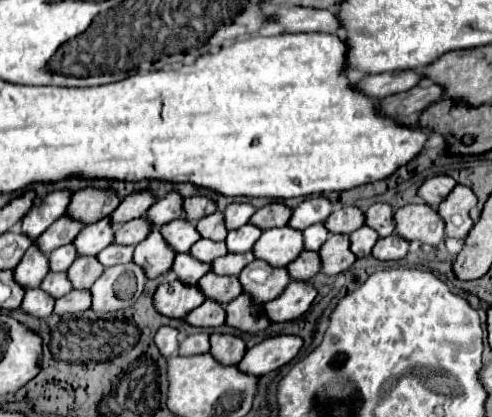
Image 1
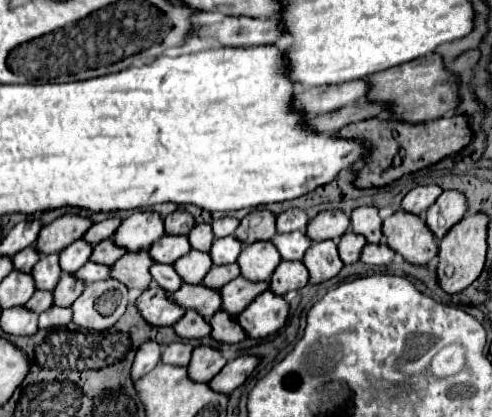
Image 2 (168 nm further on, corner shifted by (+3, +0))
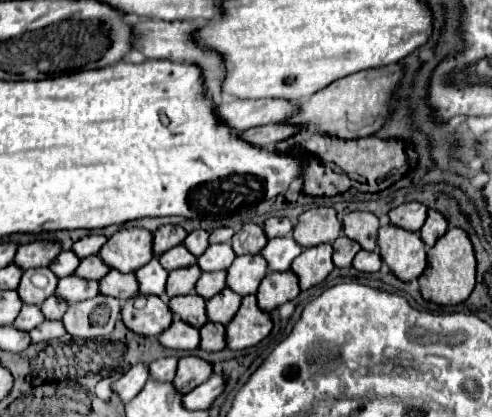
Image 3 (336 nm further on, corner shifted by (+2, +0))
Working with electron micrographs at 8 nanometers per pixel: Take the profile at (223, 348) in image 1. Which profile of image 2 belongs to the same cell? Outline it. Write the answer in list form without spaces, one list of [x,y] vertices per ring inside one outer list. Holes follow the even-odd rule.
[[[199,346],[191,354],[187,374],[191,374],[193,382],[209,382],[225,364],[227,360],[215,348]]]

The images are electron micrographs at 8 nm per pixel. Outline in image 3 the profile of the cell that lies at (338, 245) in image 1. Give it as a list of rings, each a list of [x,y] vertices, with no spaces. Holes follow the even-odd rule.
[[[320,244],[314,248],[302,250],[302,254],[294,258],[292,272],[296,272],[302,290],[308,290],[320,284],[334,270],[332,252],[334,250],[330,244]]]

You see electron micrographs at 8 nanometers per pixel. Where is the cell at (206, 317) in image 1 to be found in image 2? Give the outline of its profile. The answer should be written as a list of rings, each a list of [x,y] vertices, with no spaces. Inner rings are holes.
[[[187,310],[183,314],[183,318],[179,322],[175,322],[173,330],[183,340],[199,340],[199,338],[205,338],[209,334],[211,326],[195,310]]]

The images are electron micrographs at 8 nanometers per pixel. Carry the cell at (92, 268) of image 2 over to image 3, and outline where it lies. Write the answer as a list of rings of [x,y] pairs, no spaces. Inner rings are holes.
[[[72,274],[72,276],[66,276],[58,282],[56,294],[72,304],[72,302],[80,302],[80,300],[96,296],[98,286],[100,286],[98,280],[86,280],[86,278],[80,278],[80,276]]]

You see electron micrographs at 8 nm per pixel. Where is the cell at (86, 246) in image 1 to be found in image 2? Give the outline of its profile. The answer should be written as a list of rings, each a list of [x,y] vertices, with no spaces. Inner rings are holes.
[[[77,240],[71,246],[67,246],[65,250],[59,252],[59,266],[63,272],[77,272],[91,256],[93,246],[89,246],[85,240]]]

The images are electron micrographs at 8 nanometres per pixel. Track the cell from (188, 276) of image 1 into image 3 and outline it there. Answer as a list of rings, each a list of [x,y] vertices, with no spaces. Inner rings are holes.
[[[152,258],[140,270],[136,270],[136,278],[140,282],[140,292],[142,294],[156,294],[160,298],[166,298],[168,272],[160,266],[160,262],[156,258]]]

